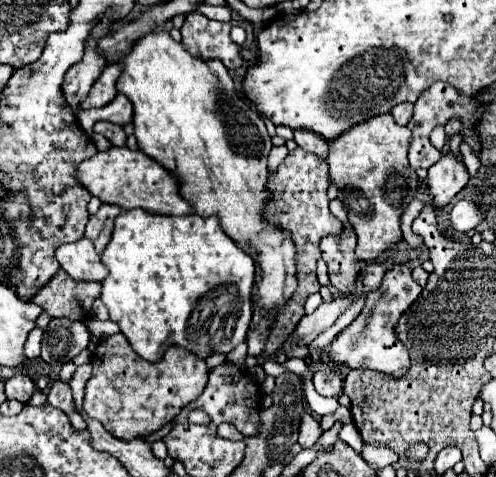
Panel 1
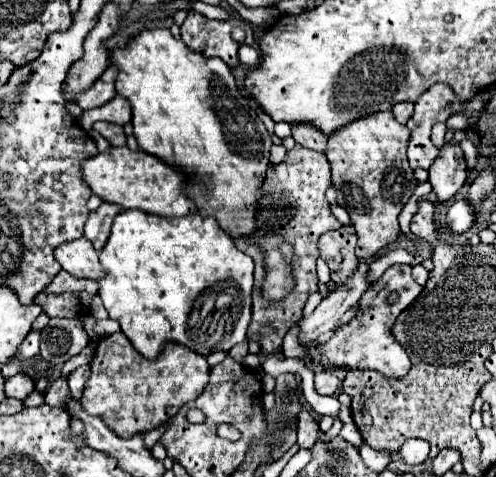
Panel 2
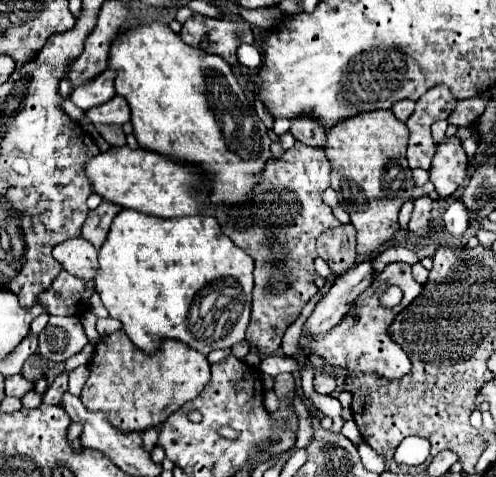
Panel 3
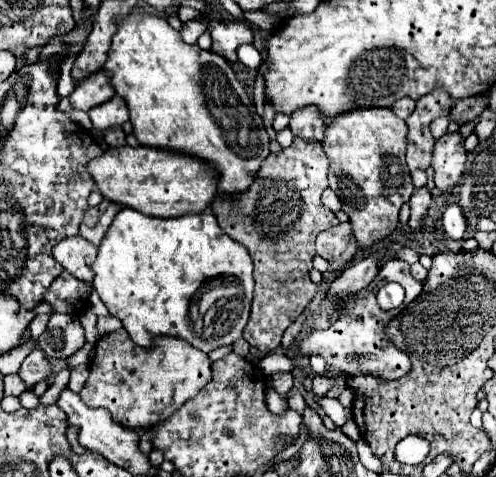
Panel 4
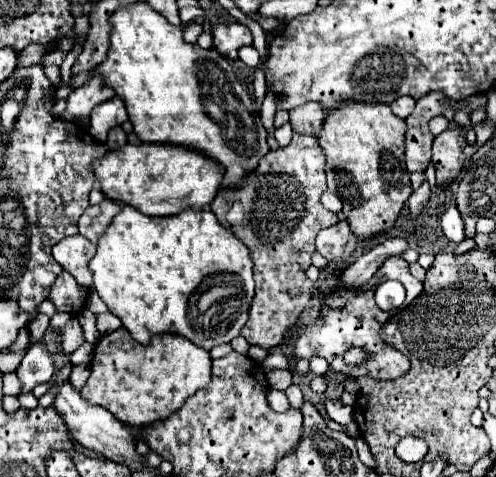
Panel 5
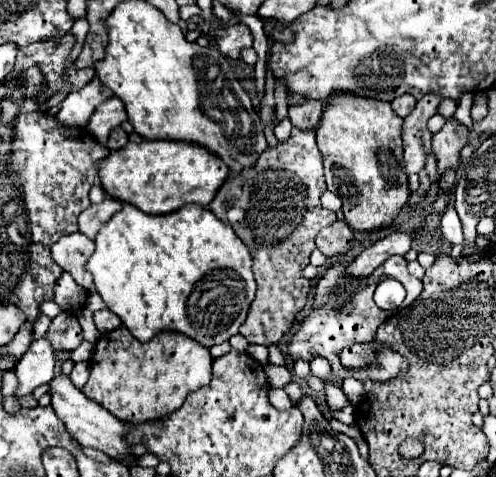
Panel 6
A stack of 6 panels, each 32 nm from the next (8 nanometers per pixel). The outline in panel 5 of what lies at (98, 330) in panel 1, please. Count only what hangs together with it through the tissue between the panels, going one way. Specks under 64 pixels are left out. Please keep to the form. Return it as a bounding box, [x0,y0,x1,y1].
[96,312,122,334]

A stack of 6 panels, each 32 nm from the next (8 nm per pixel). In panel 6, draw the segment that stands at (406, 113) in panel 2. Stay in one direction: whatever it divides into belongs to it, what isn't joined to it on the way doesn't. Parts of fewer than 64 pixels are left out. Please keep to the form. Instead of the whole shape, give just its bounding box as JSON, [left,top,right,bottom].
[392,94,416,118]

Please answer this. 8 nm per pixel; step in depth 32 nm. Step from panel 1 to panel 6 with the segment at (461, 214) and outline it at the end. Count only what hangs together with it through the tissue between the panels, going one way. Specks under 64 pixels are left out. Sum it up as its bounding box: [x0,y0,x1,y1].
[441,206,464,245]

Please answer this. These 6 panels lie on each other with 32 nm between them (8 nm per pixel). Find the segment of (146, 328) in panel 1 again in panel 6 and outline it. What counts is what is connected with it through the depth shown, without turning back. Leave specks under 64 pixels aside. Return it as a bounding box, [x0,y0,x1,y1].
[86,204,256,348]

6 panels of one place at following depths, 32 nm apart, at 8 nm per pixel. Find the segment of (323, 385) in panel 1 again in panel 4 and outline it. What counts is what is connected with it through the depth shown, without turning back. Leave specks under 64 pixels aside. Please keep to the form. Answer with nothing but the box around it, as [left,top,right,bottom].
[312,376,332,396]

